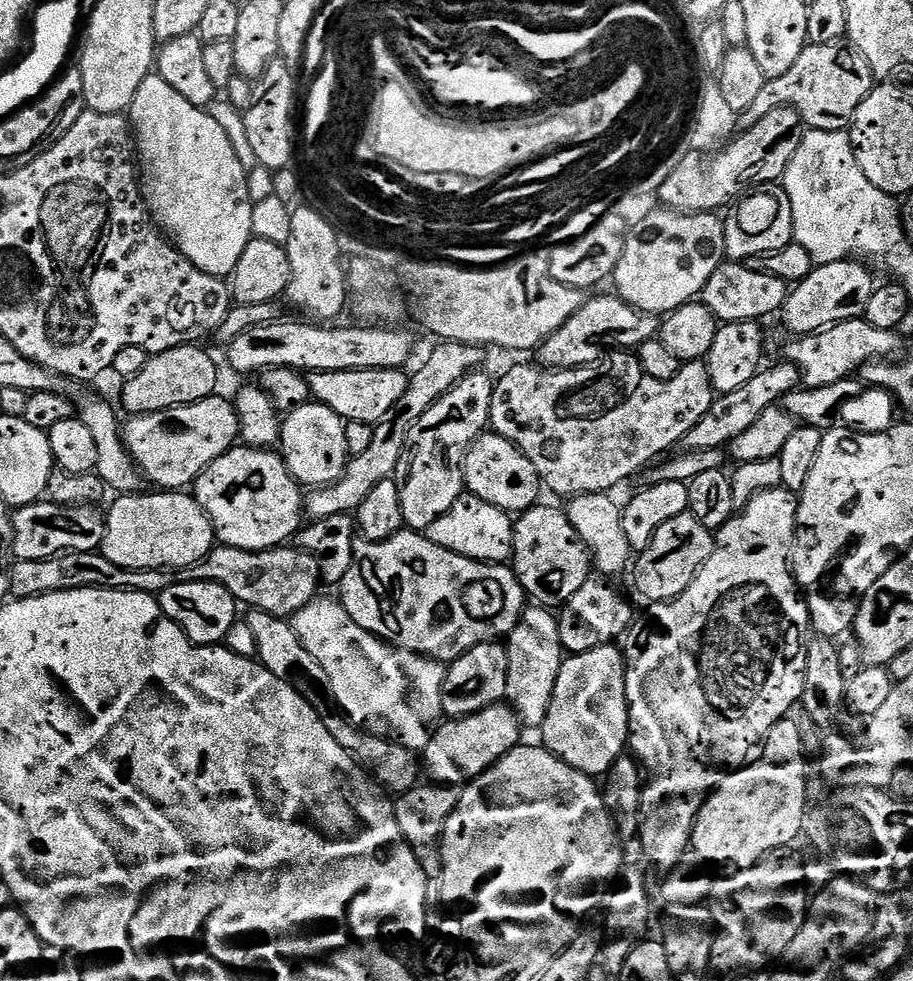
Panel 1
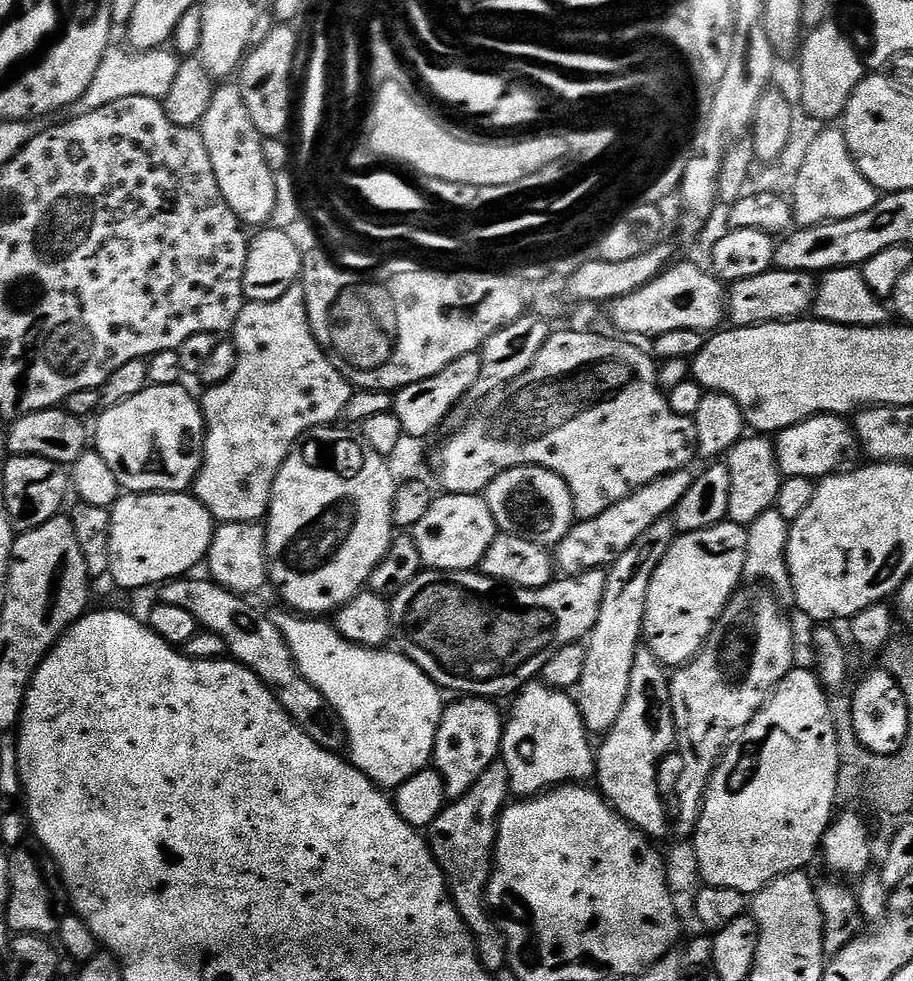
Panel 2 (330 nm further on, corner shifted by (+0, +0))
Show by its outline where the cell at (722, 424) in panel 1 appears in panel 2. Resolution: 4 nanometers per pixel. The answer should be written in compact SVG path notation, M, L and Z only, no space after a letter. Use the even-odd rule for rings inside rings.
M661 478L643 484L594 518L576 520L566 538L554 545L555 571L571 578L595 568L607 569L619 556L626 554L626 550L630 550L630 546L634 546L634 542L638 542L638 538L642 538L650 526L665 519L675 508L680 501L680 492L672 489L672 482L671 479Z

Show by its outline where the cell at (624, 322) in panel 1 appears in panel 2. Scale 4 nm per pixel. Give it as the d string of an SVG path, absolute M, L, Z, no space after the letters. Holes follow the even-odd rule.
M776 268L754 278L731 281L726 292L726 316L735 327L749 328L755 324L776 324L779 320L795 320L811 309L817 281L806 272Z

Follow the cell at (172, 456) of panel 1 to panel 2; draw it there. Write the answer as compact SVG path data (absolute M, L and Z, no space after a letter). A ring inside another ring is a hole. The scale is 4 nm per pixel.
M183 383L171 384L170 386L158 386L153 384L144 388L138 394L134 394L134 398L126 398L126 402L116 404L112 408L104 408L99 413L100 421L96 424L96 436L94 432L94 448L95 451L102 454L102 458L106 458L106 466L110 466L110 470L114 470L114 478L118 478L121 489L128 494L139 494L142 492L188 492L196 483L196 476L200 473L200 464L204 461L204 413L201 405L184 389Z

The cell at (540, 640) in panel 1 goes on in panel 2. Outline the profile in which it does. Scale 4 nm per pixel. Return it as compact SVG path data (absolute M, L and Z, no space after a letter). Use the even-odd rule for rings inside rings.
M537 678L525 684L519 692L515 693L512 702L512 709L506 712L499 759L508 771L508 786L513 797L539 796L541 792L547 792L550 788L558 788L561 784L588 782L595 777L594 744L588 741L590 733L584 724L580 707L576 705L575 699L565 689L552 688L544 683L543 679Z

